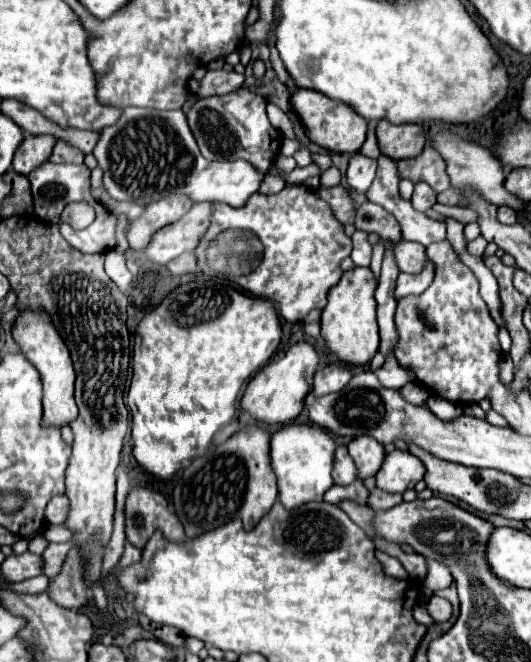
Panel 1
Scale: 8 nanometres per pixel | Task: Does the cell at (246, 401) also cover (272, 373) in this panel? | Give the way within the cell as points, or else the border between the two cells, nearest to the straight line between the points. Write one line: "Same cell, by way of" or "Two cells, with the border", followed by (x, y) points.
Same cell, by way of (267, 390)

